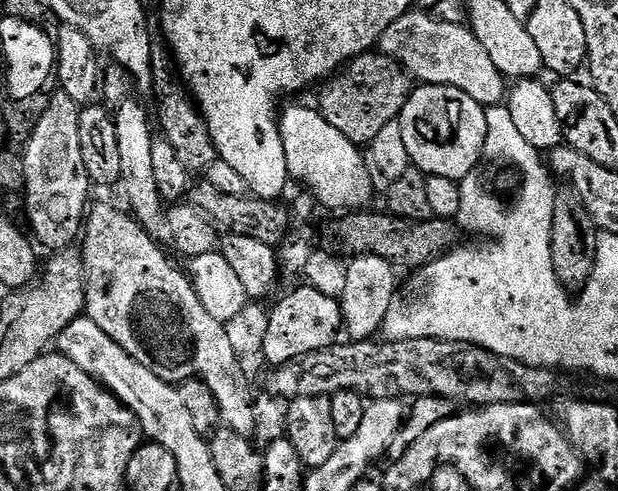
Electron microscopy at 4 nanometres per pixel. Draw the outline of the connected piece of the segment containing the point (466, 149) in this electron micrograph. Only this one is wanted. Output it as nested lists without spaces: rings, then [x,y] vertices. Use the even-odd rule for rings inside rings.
[[[416,85],[397,121],[403,129],[412,167],[435,180],[463,179],[478,167],[475,165],[487,149],[486,109],[461,88]]]

